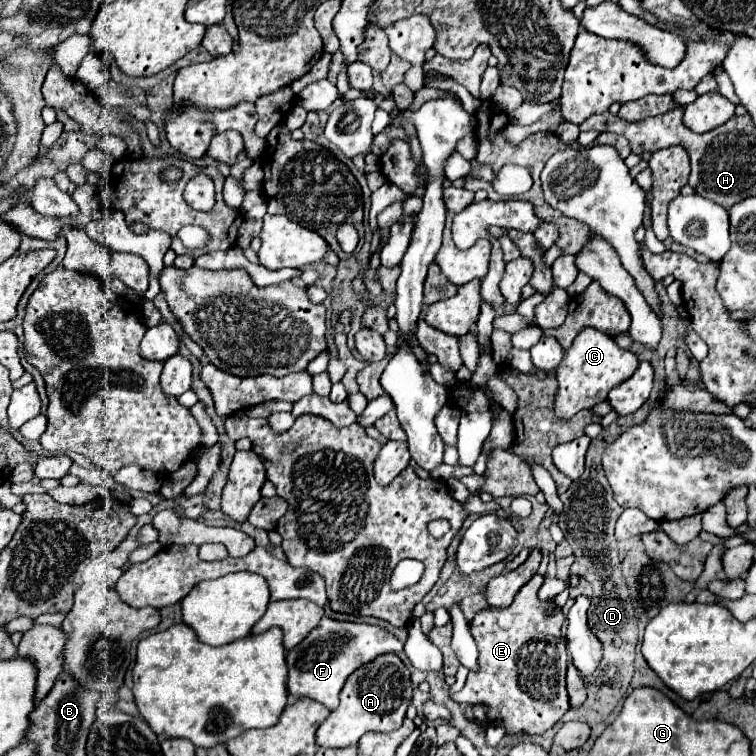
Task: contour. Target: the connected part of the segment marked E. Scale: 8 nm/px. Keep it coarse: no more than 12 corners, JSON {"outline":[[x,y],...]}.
{"outline":[[534,575],[470,621],[478,669],[454,701],[508,735],[570,709],[564,613]]}

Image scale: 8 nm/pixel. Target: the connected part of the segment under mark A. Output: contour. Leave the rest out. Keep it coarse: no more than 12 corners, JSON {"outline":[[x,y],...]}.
{"outline":[[394,653],[354,671],[340,705],[316,731],[350,747],[394,731],[412,697]]}

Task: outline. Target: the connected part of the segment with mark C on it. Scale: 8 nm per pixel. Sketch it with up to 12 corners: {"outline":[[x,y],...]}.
{"outline":[[584,327],[556,369],[554,411],[570,419],[608,399],[638,355]]}

